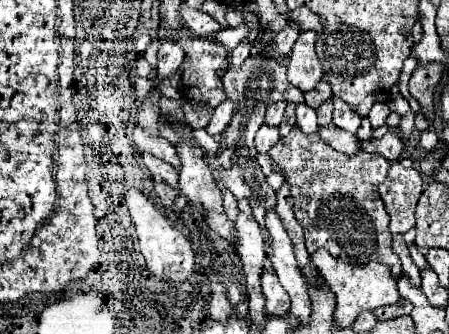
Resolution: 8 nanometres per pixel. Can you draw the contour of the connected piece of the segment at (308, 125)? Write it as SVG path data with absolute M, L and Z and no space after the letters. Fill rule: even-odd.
M296 105L296 125L306 133L316 133L318 131L318 123L316 123L316 111L308 105Z

